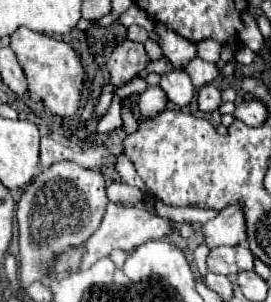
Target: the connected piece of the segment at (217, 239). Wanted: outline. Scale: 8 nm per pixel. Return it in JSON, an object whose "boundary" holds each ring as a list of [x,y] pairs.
{"boundary":[[[229,206],[221,210],[213,220],[203,224],[203,242],[209,248],[217,246],[235,246],[245,242],[245,220],[241,208]]]}

